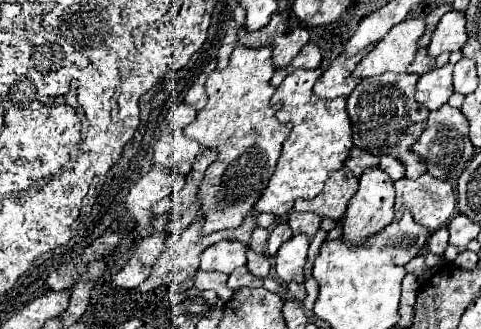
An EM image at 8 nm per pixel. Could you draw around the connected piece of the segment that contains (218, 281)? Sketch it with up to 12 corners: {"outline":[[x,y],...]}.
{"outline":[[195,272],[195,286],[215,290],[229,302],[235,290],[227,288],[227,274]]}

